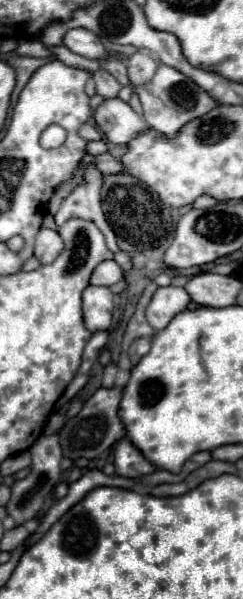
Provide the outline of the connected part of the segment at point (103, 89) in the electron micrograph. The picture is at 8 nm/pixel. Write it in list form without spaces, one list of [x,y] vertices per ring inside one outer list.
[[[96,71],[94,75],[94,81],[96,81],[96,89],[98,89],[98,95],[102,95],[104,99],[112,99],[118,95],[118,91],[122,89],[122,85],[108,73],[108,71]]]

